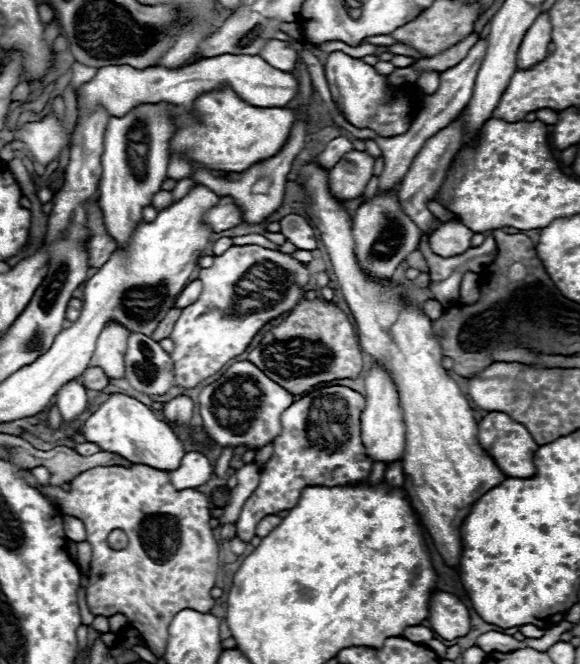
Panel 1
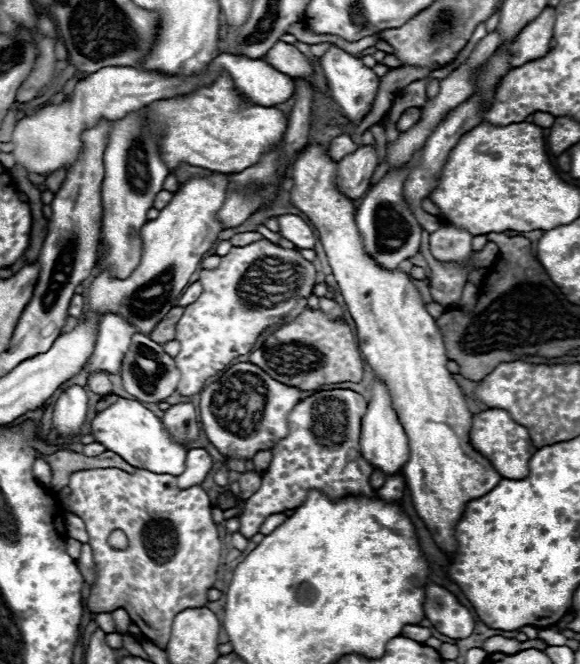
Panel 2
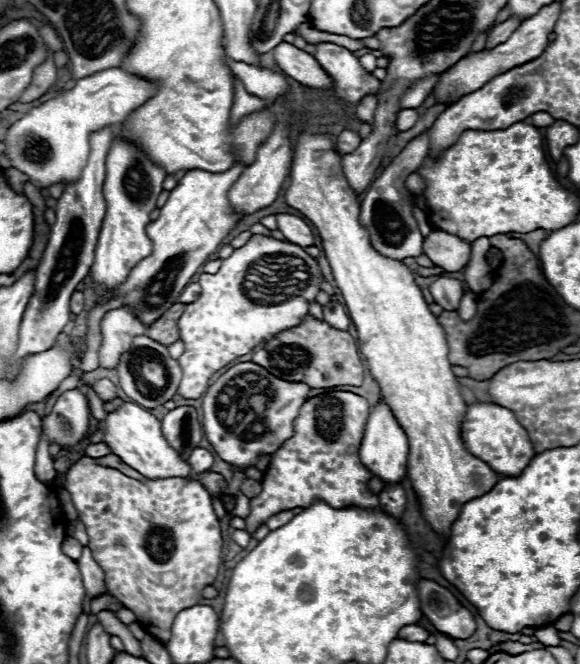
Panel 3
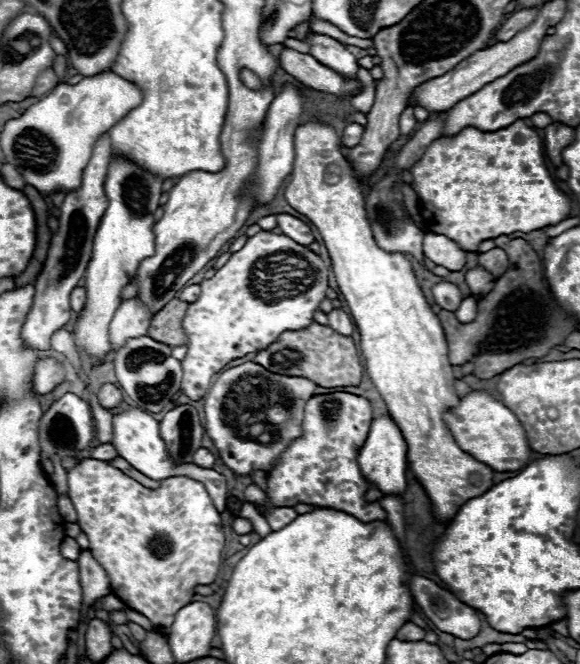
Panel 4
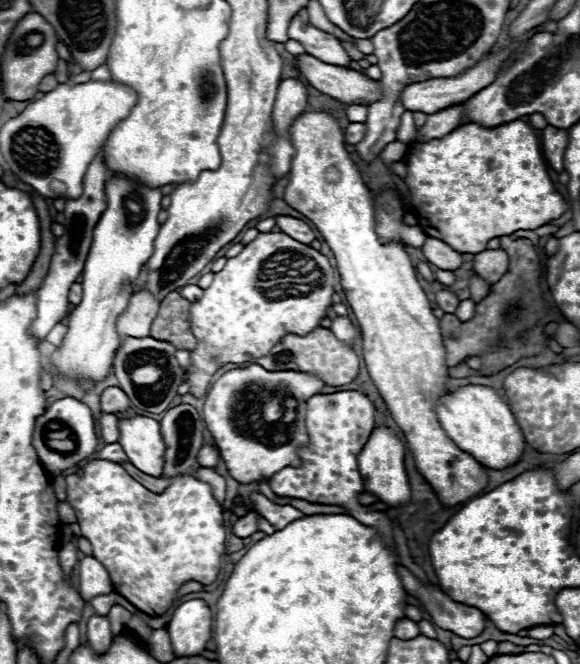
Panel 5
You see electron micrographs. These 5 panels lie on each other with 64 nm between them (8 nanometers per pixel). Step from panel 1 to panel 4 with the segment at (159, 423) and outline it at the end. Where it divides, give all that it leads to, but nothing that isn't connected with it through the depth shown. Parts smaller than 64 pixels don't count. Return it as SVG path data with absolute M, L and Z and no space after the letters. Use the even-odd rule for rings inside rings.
M130 408L130 410L122 412L122 414L116 414L112 424L114 424L114 440L112 440L112 444L118 448L120 456L126 462L130 462L136 470L142 470L142 474L146 474L148 478L154 478L154 480L164 480L164 478L170 478L170 476L190 476L190 478L202 482L206 486L210 498L214 500L214 506L218 506L220 512L224 510L226 492L224 492L222 482L226 482L226 478L222 474L218 474L216 470L212 470L212 468L200 468L200 466L192 466L192 464L190 466L174 466L174 462L168 456L166 444L164 444L164 440L160 436L158 420L154 420L148 412L138 410L138 408Z

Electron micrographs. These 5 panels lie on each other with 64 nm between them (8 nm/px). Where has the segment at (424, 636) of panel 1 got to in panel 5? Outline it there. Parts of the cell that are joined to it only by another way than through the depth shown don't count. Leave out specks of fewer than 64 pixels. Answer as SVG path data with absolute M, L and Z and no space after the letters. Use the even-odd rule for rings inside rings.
M400 618L394 626L394 636L396 638L402 638L402 640L408 640L408 638L416 638L420 634L420 628L414 620L410 618Z

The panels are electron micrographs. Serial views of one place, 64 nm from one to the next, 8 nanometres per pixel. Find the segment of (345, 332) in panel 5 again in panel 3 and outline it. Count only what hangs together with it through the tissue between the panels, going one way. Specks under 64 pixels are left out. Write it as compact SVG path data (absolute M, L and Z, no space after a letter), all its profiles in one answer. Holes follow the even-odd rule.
M330 302L328 306L322 308L324 310L324 320L334 326L336 330L344 330L348 332L350 330L350 316L346 314L346 308L338 302Z

